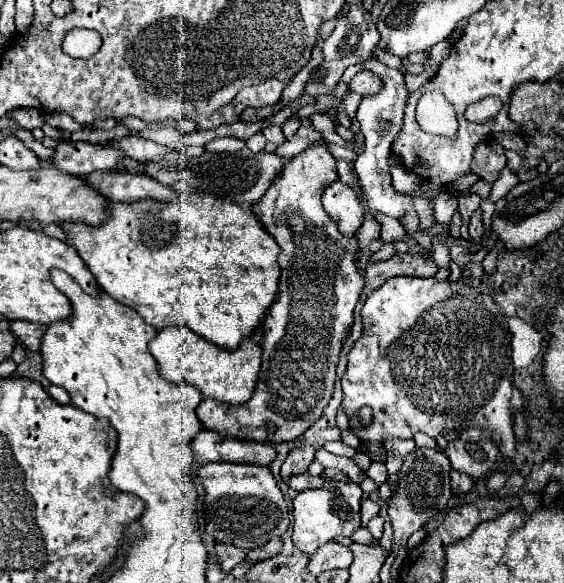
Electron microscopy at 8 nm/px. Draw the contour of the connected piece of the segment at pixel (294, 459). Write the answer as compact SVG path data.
M299 445L295 449L291 449L287 453L287 459L281 467L281 475L283 479L289 479L291 473L303 473L307 471L309 463L313 461L313 455L315 455L315 447L313 445Z

